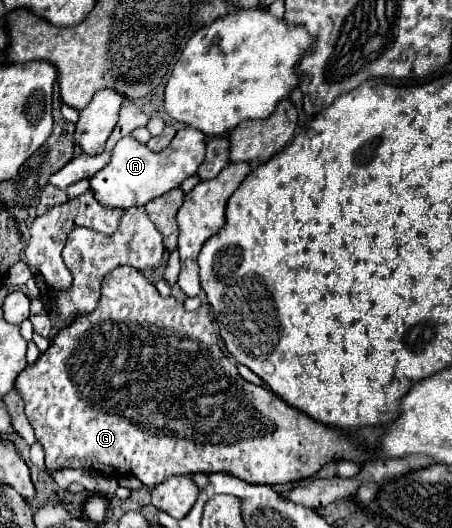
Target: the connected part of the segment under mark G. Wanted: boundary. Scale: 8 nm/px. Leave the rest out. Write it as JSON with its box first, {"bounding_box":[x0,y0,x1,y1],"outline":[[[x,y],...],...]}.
{"bounding_box":[16,266,376,486],"outline":[[[120,266],[104,278],[102,298],[100,298],[96,312],[92,312],[88,316],[80,316],[68,328],[60,330],[58,336],[52,340],[50,348],[38,358],[38,362],[32,366],[26,366],[18,374],[16,388],[20,390],[20,394],[26,402],[26,416],[36,430],[36,440],[42,444],[42,448],[46,452],[46,468],[50,468],[50,470],[60,470],[60,468],[68,468],[68,466],[70,468],[96,468],[96,470],[102,470],[102,472],[112,474],[112,476],[132,474],[140,482],[144,482],[146,486],[158,486],[162,480],[166,480],[168,476],[174,476],[174,474],[226,472],[226,474],[234,474],[250,484],[276,486],[276,484],[288,484],[288,482],[310,478],[324,464],[334,462],[334,460],[350,460],[358,466],[364,466],[368,460],[372,460],[376,456],[366,446],[358,444],[354,438],[342,434],[340,430],[328,428],[328,426],[312,420],[304,412],[288,406],[282,398],[278,398],[270,390],[246,382],[238,374],[238,370],[230,362],[230,358],[222,354],[222,350],[218,346],[218,336],[216,336],[214,326],[212,326],[210,308],[206,304],[202,304],[196,312],[186,312],[184,306],[174,296],[168,296],[168,298],[158,296],[154,284],[150,284],[136,268],[128,268],[128,266]]]}

